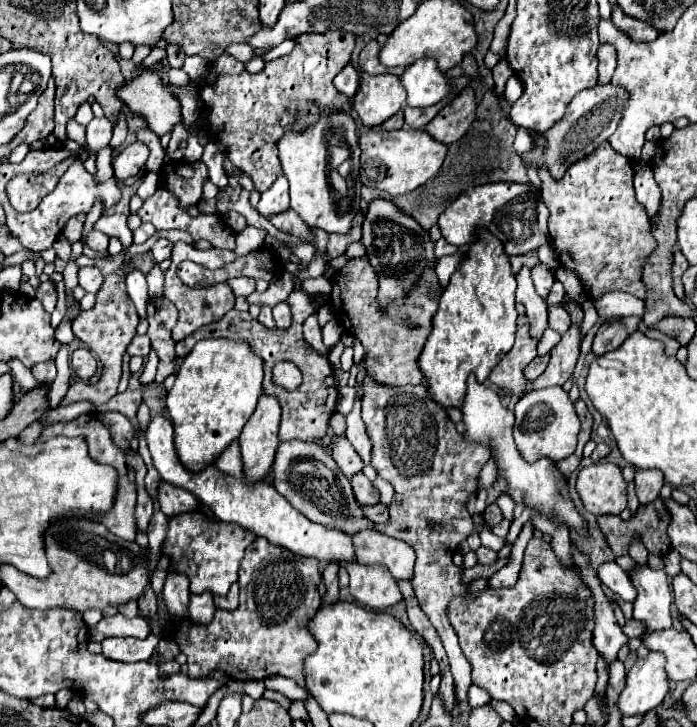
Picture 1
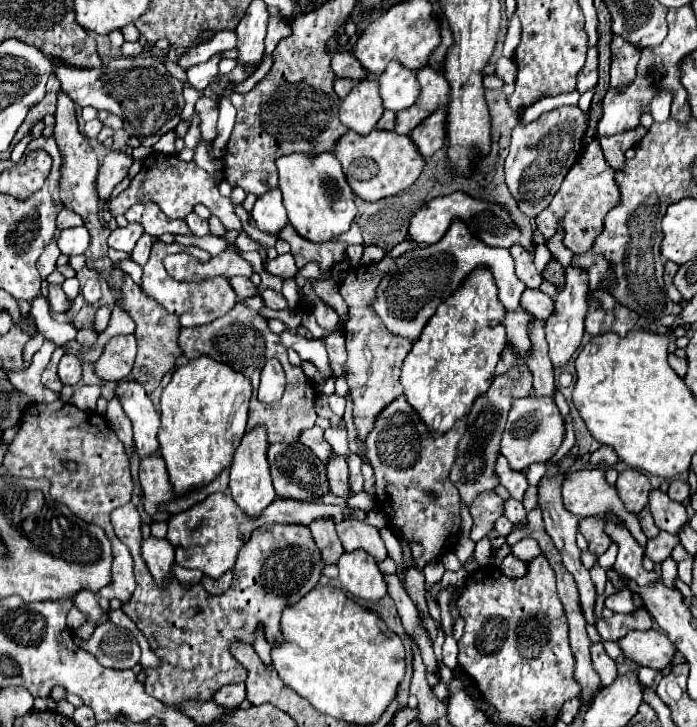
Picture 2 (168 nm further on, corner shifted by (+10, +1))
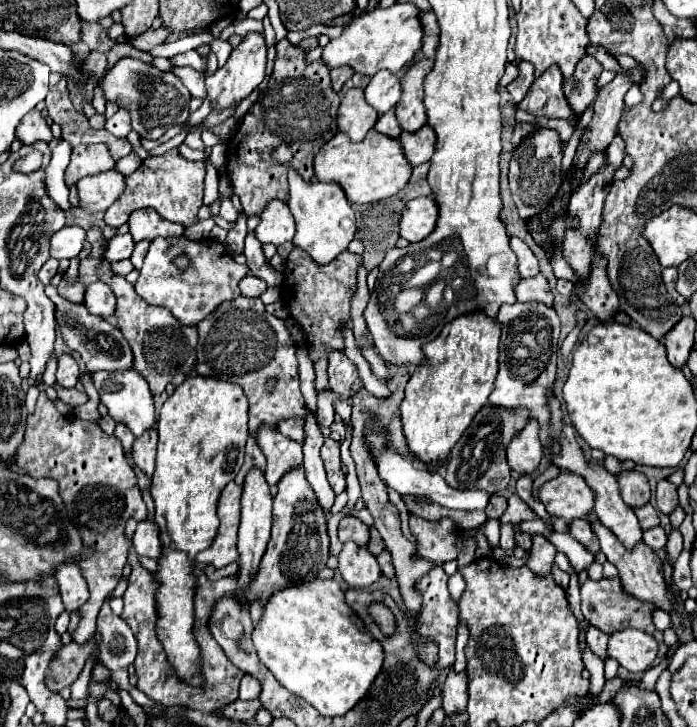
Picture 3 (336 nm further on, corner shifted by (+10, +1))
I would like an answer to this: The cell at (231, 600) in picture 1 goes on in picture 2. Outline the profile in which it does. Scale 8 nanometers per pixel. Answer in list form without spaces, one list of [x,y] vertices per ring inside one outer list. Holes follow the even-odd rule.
[[[232,570],[227,571],[221,579],[217,579],[217,581],[213,581],[213,579],[209,579],[209,577],[205,577],[203,579],[203,585],[205,585],[205,589],[207,591],[211,591],[211,593],[223,593],[223,591],[227,591],[231,586],[233,581],[233,573]]]

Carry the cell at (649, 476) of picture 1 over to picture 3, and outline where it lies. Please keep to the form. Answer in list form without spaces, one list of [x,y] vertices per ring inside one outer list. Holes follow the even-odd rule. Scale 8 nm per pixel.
[[[621,471],[617,475],[617,481],[619,481],[619,493],[629,507],[639,509],[641,505],[649,503],[649,481],[643,473]]]

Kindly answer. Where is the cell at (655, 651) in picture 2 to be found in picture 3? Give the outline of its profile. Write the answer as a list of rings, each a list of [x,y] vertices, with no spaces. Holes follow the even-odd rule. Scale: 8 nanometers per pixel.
[[[623,629],[611,635],[607,653],[609,657],[617,659],[621,667],[633,673],[643,673],[653,665],[659,653],[659,645],[649,633],[637,629]]]

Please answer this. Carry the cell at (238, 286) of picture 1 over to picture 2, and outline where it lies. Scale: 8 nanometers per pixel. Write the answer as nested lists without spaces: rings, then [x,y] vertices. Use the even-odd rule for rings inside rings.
[[[231,277],[229,281],[231,281],[231,287],[235,289],[235,293],[237,293],[237,297],[239,297],[241,301],[259,293],[257,287],[251,283],[251,279],[245,279],[245,277]]]

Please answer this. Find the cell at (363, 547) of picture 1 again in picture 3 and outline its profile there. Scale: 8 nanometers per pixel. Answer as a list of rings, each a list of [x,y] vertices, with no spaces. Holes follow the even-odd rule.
[[[349,515],[349,517],[343,517],[341,523],[339,523],[339,541],[341,543],[347,543],[347,541],[353,541],[361,547],[365,547],[369,543],[369,527],[365,523],[361,523],[357,517]]]

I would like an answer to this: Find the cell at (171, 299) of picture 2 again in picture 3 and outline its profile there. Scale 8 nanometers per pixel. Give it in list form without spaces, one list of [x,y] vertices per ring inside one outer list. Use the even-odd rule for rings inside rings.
[[[161,237],[151,241],[141,275],[135,283],[135,291],[149,305],[159,305],[169,309],[173,317],[177,317],[183,325],[197,325],[223,301],[231,301],[241,295],[237,283],[247,275],[247,271],[249,271],[247,265],[235,263],[233,257],[227,253],[227,249],[213,239],[189,241],[185,237],[177,237],[177,239]],[[179,253],[185,253],[191,259],[189,269],[185,271],[179,271],[173,265],[173,257],[177,257]]]

